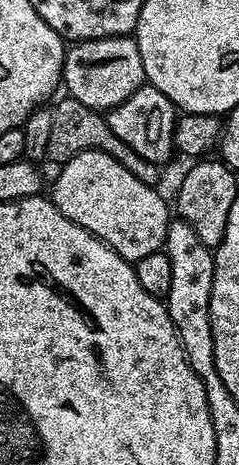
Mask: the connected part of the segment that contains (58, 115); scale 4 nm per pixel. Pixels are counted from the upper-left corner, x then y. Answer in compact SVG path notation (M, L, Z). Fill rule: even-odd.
M68 96L62 98L62 102L58 106L52 107L51 137L47 143L48 161L60 164L71 160L71 156L75 156L79 152L98 150L107 152L115 160L119 160L119 164L123 164L123 168L127 168L136 178L143 180L143 184L152 187L158 185L157 181L161 178L160 172L157 171L160 170L158 163L143 160L143 156L139 156L134 150L127 148L127 144L123 144L123 140L119 140L119 136L115 136L115 132L111 132L108 121L98 111L87 108L87 104L79 104L79 100L74 98Z

